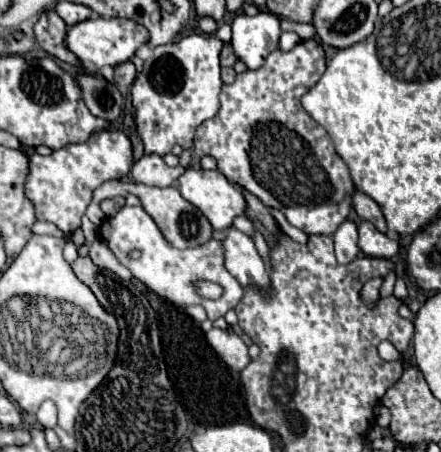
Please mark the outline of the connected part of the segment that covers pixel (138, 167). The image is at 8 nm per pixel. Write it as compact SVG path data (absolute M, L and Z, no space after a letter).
M183 151L177 167L165 165L161 155L151 153L151 155L143 155L139 161L133 163L131 175L137 183L155 185L155 187L169 187L169 185L177 183L177 179L183 175L183 171L189 167L189 163L191 163L191 151Z

